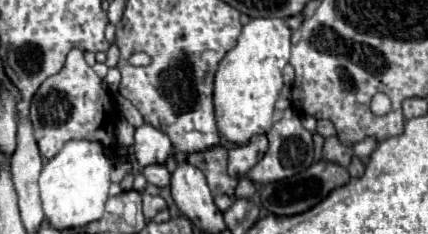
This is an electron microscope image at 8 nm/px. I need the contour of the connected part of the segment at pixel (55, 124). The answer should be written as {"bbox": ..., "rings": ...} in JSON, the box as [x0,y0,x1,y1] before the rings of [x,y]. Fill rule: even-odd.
{"bbox":[28,48,128,162],"rings":[[[78,48],[70,50],[64,68],[58,74],[46,78],[46,82],[42,82],[30,102],[28,118],[32,122],[40,154],[46,158],[54,158],[54,154],[58,154],[58,150],[62,150],[68,140],[92,140],[102,142],[104,148],[112,148],[112,158],[116,158],[118,162],[126,160],[128,148],[120,146],[116,138],[110,138],[106,132],[112,106],[114,104],[102,84],[102,78],[98,78],[96,72],[86,64],[84,52]]]}

